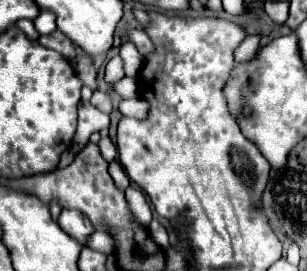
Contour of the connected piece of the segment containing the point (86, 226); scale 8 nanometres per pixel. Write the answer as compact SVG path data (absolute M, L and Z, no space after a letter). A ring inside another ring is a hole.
M62 210L60 216L58 216L58 224L66 234L76 238L80 244L84 244L86 238L94 232L88 218L82 212L76 212L76 210Z

